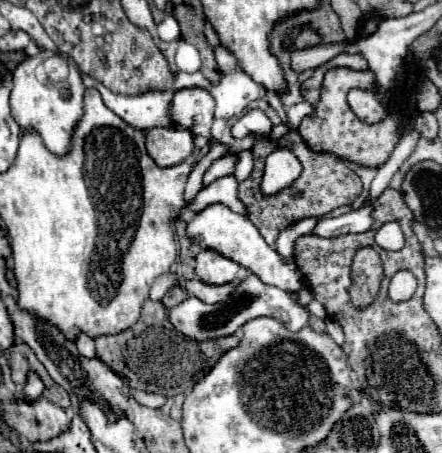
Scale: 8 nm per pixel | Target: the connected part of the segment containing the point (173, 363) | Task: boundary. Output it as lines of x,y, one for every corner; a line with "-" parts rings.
150,301
144,303
144,311
136,325
132,325
128,331
122,331
120,335
108,335
96,339
96,355
100,361
104,361
114,373
128,377
130,385
134,389
142,389
148,393
162,393
168,389
176,389
180,385
192,385
198,379
202,379
210,367
232,347
238,345
236,335
210,339
200,345
190,339
178,339
174,337
174,327
168,319
168,309
162,301

